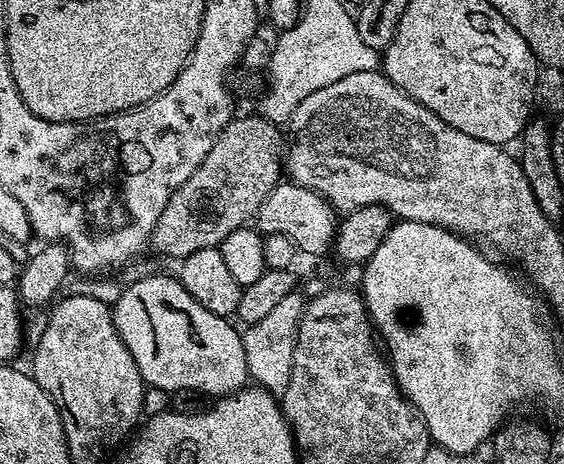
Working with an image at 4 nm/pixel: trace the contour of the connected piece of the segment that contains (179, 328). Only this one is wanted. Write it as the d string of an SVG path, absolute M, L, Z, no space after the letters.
M146 276L128 285L112 304L116 330L124 346L128 346L143 381L151 388L162 388L171 394L187 388L210 398L221 398L238 391L248 380L242 332L234 329L227 317L212 314L212 310L200 306L200 302L184 290L182 281L170 276Z

